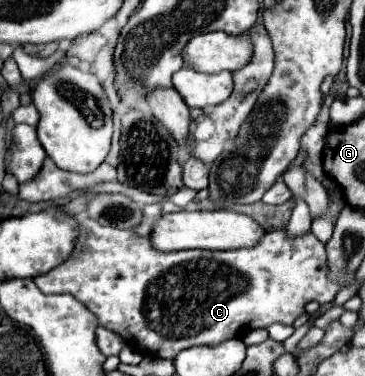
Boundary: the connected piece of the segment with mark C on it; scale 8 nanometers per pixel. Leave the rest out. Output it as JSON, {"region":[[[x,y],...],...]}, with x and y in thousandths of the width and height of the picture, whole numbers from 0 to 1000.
{"region":[[[227,577],[216,582],[216,630],[211,630],[211,652],[200,678],[189,684],[184,699],[167,699],[162,710],[140,715],[134,726],[96,737],[101,763],[118,779],[189,779],[200,790],[211,790],[222,806],[233,806],[233,816],[244,816],[244,827],[255,827],[271,848],[271,864],[326,886],[332,896],[342,896],[342,907],[359,923],[392,928],[425,949],[447,949],[447,955],[479,955],[490,934],[518,928],[518,923],[545,923],[545,918],[600,918],[622,902],[655,902],[666,891],[677,891],[688,875],[710,875],[710,870],[737,870],[742,859],[781,859],[797,864],[830,827],[836,811],[847,801],[868,801],[879,811],[907,806],[923,785],[923,774],[934,769],[934,753],[912,753],[896,737],[896,678],[890,678],[890,652],[858,625],[830,625],[825,636],[781,636],[781,614],[732,614],[715,641],[699,657],[666,657],[666,662],[638,662],[638,668],[551,668],[551,662],[523,662],[523,668],[485,668],[485,673],[436,673],[419,668],[414,646],[403,630],[381,630],[370,614],[342,614],[342,609],[321,609],[321,604],[282,604],[266,588]]]}

